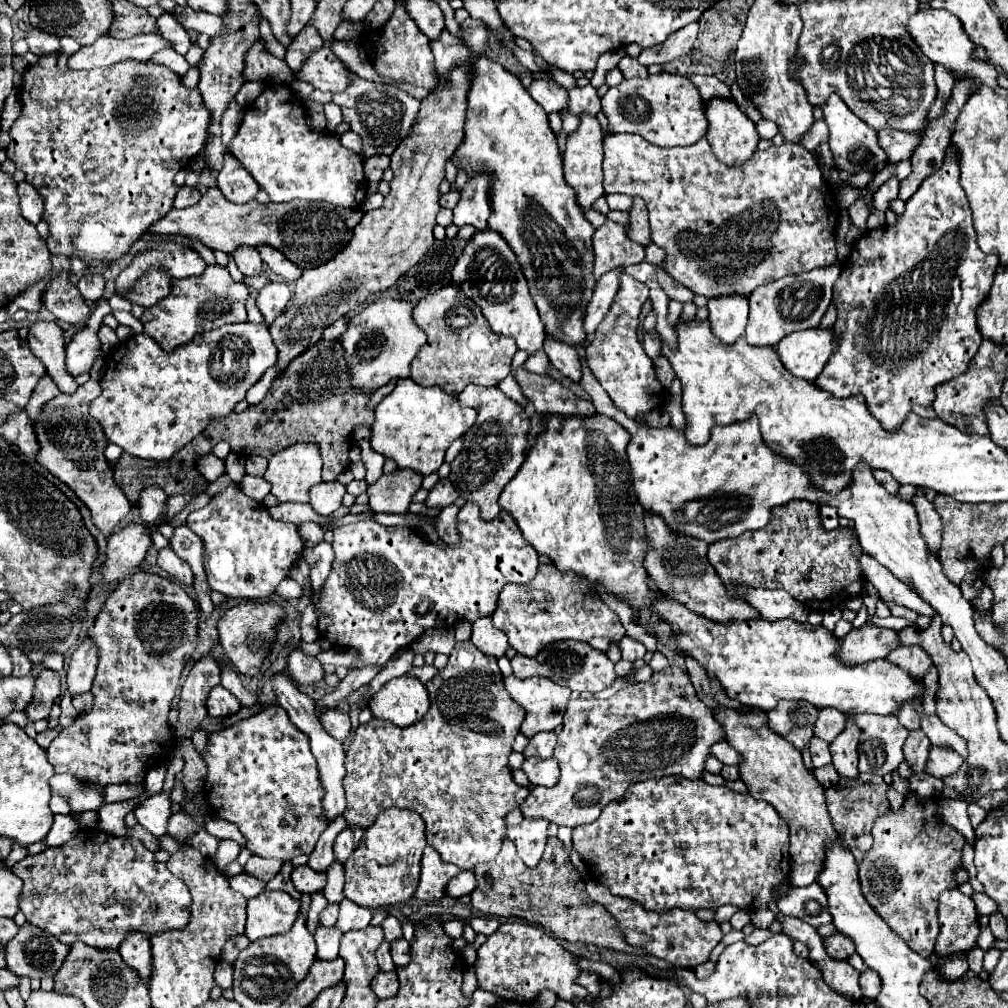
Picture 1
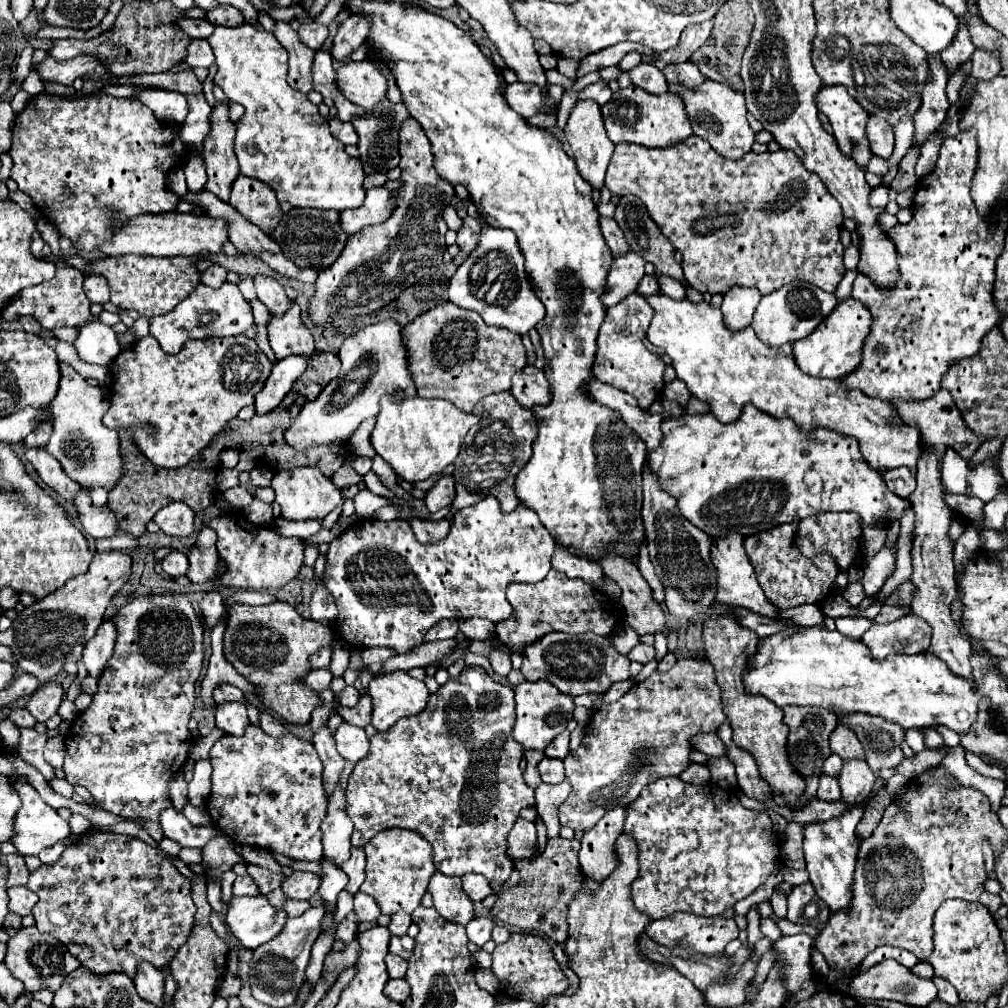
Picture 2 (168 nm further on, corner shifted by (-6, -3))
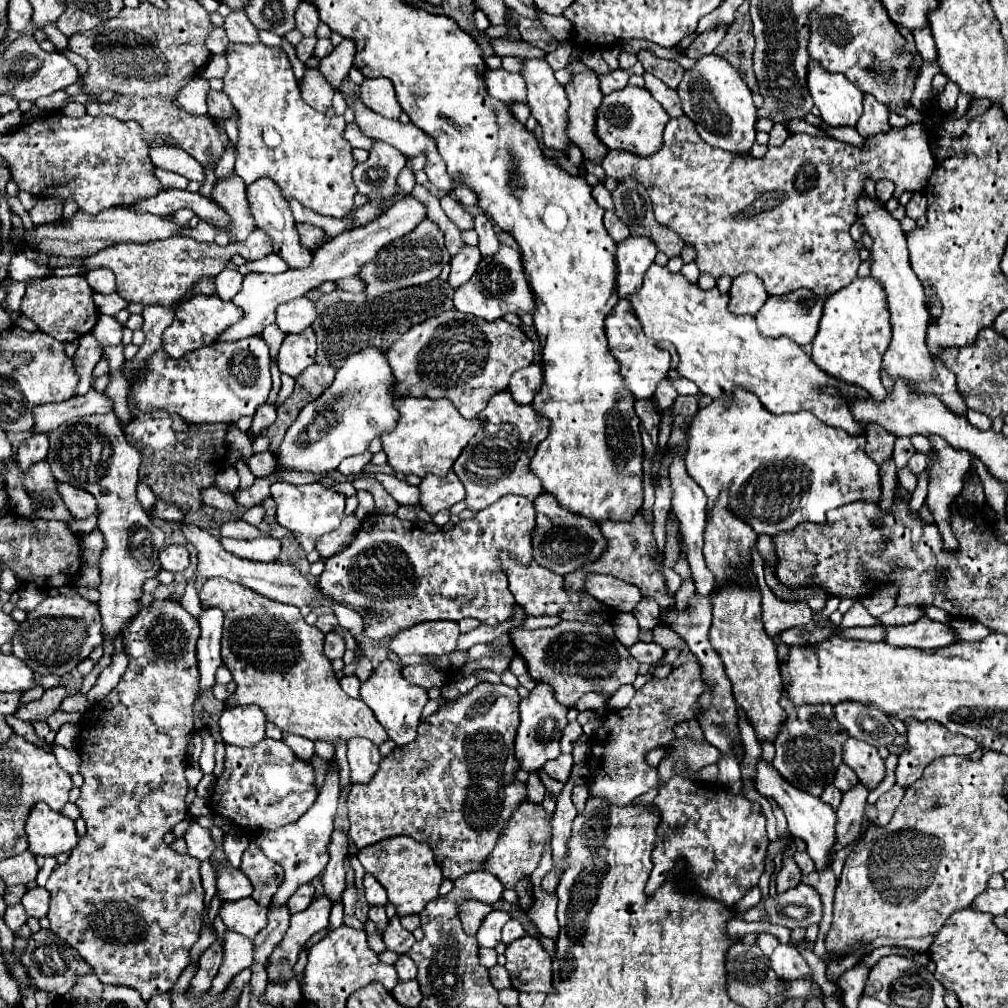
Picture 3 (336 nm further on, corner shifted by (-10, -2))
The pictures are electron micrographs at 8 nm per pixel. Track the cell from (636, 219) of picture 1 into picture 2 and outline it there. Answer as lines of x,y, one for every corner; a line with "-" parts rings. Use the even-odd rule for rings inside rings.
625,195
625,197
621,197
619,203
617,203
617,207
615,207
615,215
613,215
613,217
615,217
617,225
623,229
625,239
627,239
627,243
629,243
629,247
631,247
633,251
637,251
639,255
643,255
645,261
651,261
651,263
655,265
657,273
669,275
669,277
681,281
683,285
687,285
687,281
683,279
683,269
681,269
681,265
675,261
675,247
673,247
671,241
667,241
667,237
659,231
659,227
655,225
655,221
647,215
647,209
643,207
643,201
641,201
641,199
637,199
635,195

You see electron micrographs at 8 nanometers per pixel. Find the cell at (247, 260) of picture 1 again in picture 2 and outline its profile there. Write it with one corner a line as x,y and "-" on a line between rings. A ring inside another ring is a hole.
257,275
255,277
255,289
257,289
259,301
269,309
269,315
283,317
289,311
291,299
285,295
283,285
279,285
275,279

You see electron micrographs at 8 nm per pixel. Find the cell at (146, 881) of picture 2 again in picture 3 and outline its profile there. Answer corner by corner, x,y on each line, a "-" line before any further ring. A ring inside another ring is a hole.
155,600
147,608
143,608
131,624
123,632
123,642
125,642
125,654
129,656
129,666
125,674
121,676
119,684
95,706
89,708
81,716
79,722
79,744
75,746
79,756
81,756
81,768
79,774
85,778
81,786
81,796
75,802
81,810
81,818
87,822
87,834
79,838
79,844
73,848
69,860
61,866
57,866
47,884
45,890
51,894
51,904
49,904
49,924
51,932
55,932
59,938
63,938
69,946
73,946
83,960
95,970
99,980
103,984
123,984
129,988
135,988
141,992
145,1000
149,1000
153,994
169,992
171,986
177,982
179,974
185,970
189,964
189,950
197,942
199,932
201,932
201,914
203,914
203,886
201,886
201,876
199,876
199,860
191,856
181,856
171,846
163,842
163,836
171,832
171,828
187,818
185,810
185,794
189,790
187,780
183,776
185,766
189,764
189,754
187,754
187,744
191,738
191,732
195,730
195,712
193,706
197,702
197,690
199,690
199,668
195,662
195,642
199,638
199,624
193,614
189,614
179,602
175,600

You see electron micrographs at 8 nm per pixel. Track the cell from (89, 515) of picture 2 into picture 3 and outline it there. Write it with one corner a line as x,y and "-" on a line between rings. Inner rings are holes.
95,528
85,540
83,540
83,562
85,564
97,564
99,562
99,556
101,556
101,550
103,550
103,534

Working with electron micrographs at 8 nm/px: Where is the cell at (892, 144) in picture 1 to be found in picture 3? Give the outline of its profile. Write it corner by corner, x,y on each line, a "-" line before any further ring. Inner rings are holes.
867,94
863,100
863,116
859,118
857,132
863,138
871,138
875,134
885,134
889,130
891,130
891,124
889,124
887,106
881,106
875,98
871,98
871,94

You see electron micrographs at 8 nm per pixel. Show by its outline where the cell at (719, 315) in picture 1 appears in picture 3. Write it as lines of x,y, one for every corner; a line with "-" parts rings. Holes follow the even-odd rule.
741,274
733,280
731,290
729,290
729,310
733,314
749,314
755,316
759,308
765,304
765,288
755,274

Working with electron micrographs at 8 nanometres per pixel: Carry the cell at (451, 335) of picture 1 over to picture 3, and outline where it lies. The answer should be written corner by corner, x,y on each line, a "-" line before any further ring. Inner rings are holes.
453,308
411,326
387,348
387,360
397,378
399,398
449,398
463,418
477,418
489,398
507,388
511,374
533,362
533,342
503,318
487,322

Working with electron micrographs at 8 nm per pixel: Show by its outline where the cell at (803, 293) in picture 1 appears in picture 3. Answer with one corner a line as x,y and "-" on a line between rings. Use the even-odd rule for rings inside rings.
793,290
791,294
783,294
783,296
769,296
765,306
757,312
755,320
757,320
759,332
763,336
771,336
771,338
787,336
793,342
797,342
799,346
805,346
805,344
813,342
813,338
817,334
819,320
823,316
823,304
825,304
825,298
819,298
819,294
815,294
815,292

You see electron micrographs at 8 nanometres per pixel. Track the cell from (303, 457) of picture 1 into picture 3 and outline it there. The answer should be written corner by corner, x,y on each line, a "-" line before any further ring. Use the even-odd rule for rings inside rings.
279,480
271,486
271,496
277,504
277,522
297,536
299,544
307,554
315,550
315,542
319,536
339,528
339,522
345,510
345,494
333,488
325,488
321,482
297,486
297,484

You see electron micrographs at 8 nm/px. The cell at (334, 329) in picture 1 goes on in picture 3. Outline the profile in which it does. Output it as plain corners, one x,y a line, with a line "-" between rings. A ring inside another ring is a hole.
265,402
265,406
259,406
259,410
253,416
253,426
249,430
249,438
253,440
263,428
271,426
275,422
275,418
277,418
277,406
275,406
275,402

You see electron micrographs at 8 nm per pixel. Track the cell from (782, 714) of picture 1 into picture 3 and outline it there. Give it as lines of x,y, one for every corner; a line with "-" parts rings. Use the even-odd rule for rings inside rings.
781,696
781,706
787,712
787,720
775,740
777,754
773,766
795,788
805,790
811,796
821,796
823,786
833,782
835,770
841,764
841,748
849,734
847,730
843,730
843,726
839,726
839,722
835,722
831,704
795,706
787,696

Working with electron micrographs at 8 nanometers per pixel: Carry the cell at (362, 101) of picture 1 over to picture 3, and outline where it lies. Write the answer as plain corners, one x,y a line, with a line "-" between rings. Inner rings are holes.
373,140
369,160
357,164
353,170
357,190
369,196
371,202
383,202
385,198
391,198
391,202
395,202
397,200
395,180
403,170
405,162
407,162
405,156
391,144
383,140

